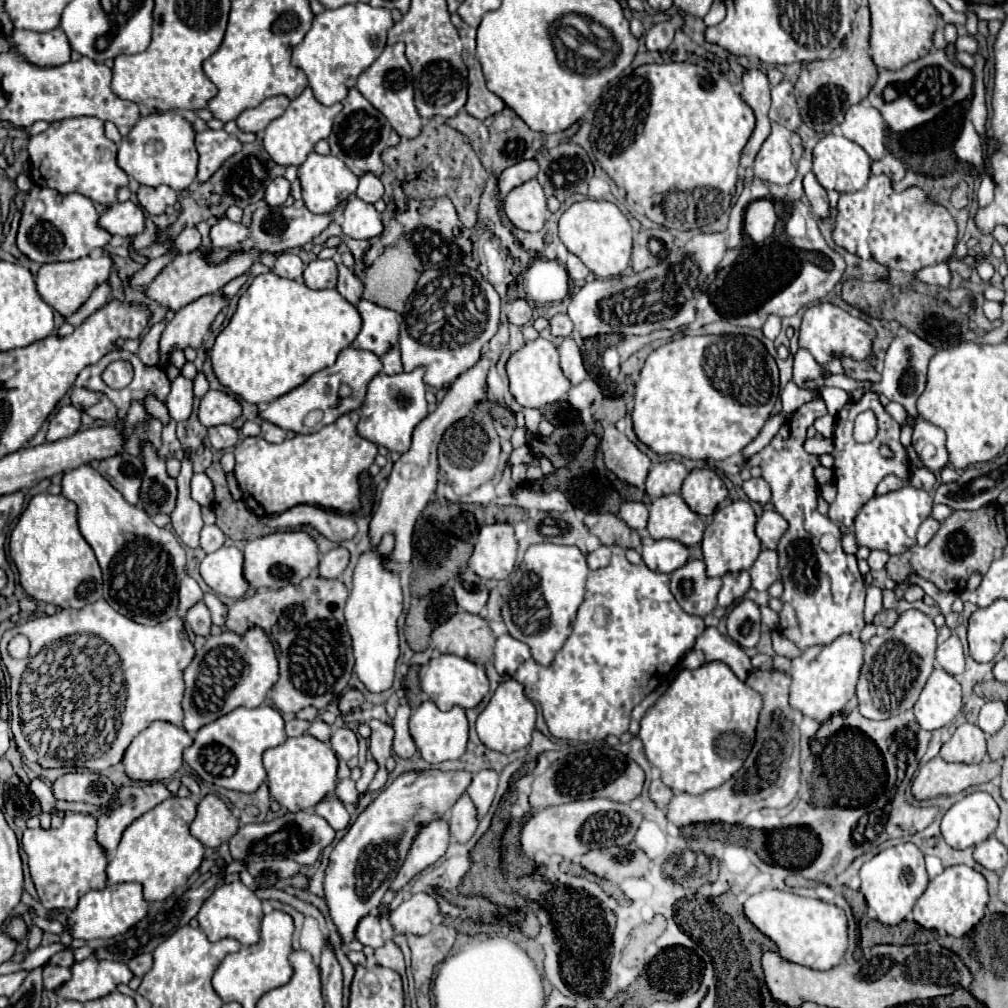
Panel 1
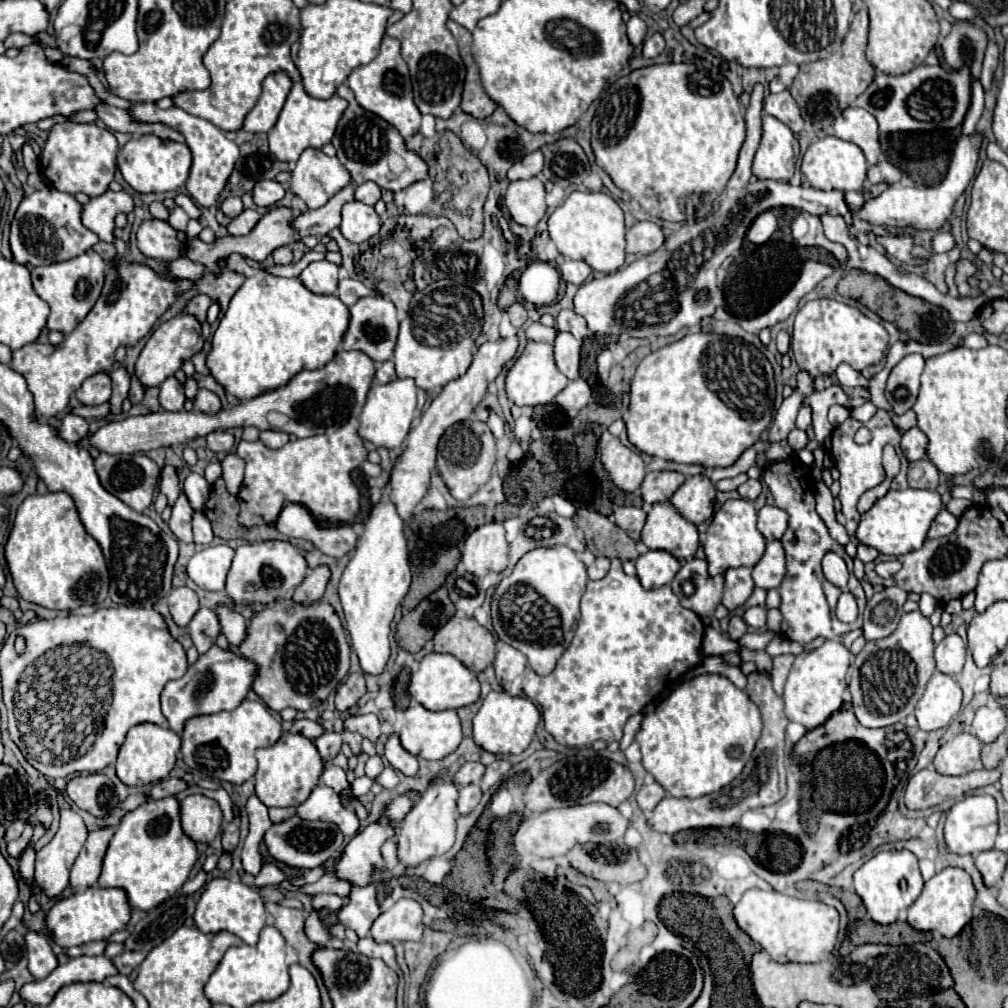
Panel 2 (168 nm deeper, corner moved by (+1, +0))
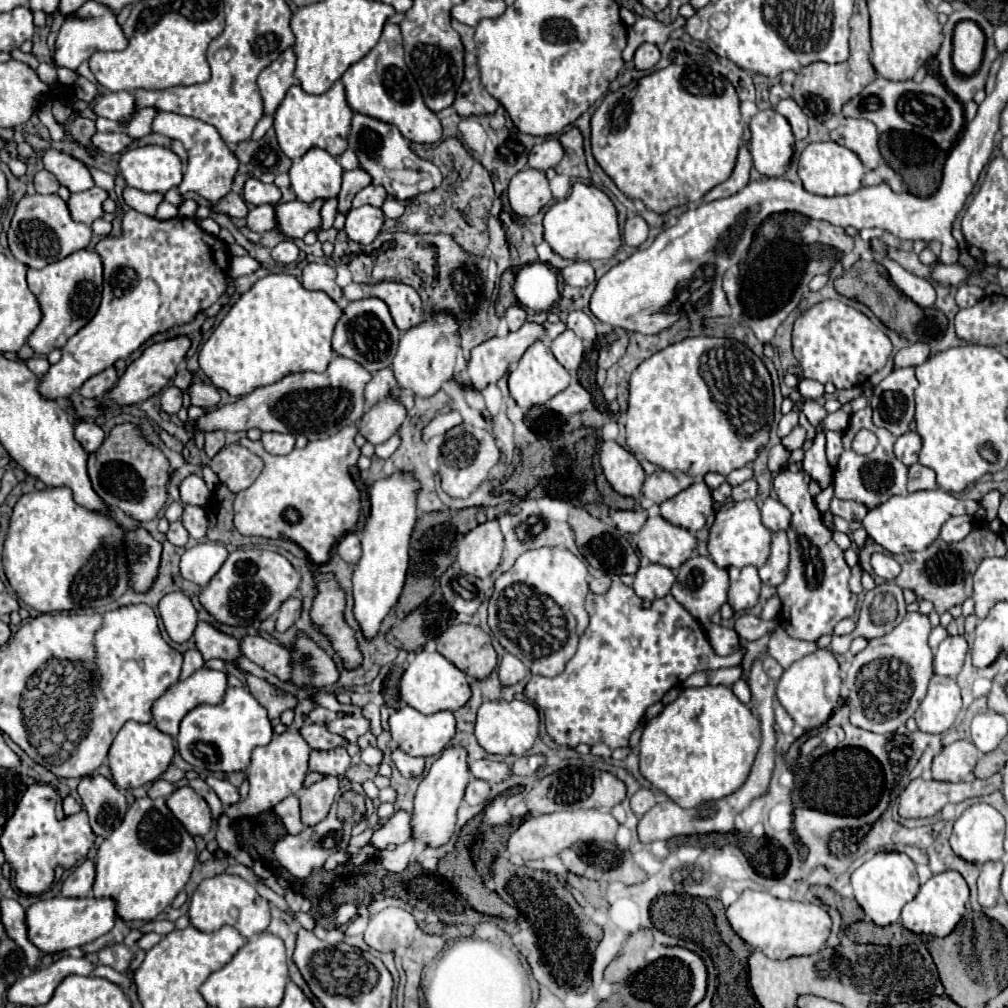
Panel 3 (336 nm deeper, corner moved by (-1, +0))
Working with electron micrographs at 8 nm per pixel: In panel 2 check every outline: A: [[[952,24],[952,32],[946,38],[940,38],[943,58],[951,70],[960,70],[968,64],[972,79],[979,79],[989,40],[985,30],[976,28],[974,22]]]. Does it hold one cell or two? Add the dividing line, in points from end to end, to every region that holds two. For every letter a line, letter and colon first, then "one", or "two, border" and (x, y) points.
A: one

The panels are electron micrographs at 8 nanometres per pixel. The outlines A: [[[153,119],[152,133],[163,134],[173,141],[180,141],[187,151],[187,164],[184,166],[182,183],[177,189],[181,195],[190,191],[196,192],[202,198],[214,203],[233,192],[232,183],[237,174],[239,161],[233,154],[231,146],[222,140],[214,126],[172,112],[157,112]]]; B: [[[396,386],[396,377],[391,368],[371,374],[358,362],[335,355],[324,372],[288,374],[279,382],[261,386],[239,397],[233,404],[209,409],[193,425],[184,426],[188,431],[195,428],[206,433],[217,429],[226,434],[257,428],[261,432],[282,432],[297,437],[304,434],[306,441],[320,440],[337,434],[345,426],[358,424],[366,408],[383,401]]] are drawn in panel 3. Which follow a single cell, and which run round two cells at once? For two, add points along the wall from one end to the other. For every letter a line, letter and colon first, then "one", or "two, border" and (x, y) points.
A: one
B: two, border (372, 374), (363, 391), (366, 407)

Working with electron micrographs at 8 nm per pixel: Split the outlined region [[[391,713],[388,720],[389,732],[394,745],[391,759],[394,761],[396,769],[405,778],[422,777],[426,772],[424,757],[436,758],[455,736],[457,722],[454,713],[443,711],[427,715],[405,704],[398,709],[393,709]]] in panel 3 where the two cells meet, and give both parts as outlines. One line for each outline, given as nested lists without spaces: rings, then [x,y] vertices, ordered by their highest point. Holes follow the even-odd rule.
[[[402,704],[398,709],[393,709],[391,713],[388,723],[394,748],[403,750],[409,756],[427,756],[434,759],[441,754],[441,750],[444,750],[444,747],[449,745],[452,737],[455,736],[457,722],[453,712],[443,711],[427,715]]]
[[[393,748],[391,757],[396,769],[405,778],[422,777],[426,772],[424,757],[409,756],[409,754],[397,748]]]

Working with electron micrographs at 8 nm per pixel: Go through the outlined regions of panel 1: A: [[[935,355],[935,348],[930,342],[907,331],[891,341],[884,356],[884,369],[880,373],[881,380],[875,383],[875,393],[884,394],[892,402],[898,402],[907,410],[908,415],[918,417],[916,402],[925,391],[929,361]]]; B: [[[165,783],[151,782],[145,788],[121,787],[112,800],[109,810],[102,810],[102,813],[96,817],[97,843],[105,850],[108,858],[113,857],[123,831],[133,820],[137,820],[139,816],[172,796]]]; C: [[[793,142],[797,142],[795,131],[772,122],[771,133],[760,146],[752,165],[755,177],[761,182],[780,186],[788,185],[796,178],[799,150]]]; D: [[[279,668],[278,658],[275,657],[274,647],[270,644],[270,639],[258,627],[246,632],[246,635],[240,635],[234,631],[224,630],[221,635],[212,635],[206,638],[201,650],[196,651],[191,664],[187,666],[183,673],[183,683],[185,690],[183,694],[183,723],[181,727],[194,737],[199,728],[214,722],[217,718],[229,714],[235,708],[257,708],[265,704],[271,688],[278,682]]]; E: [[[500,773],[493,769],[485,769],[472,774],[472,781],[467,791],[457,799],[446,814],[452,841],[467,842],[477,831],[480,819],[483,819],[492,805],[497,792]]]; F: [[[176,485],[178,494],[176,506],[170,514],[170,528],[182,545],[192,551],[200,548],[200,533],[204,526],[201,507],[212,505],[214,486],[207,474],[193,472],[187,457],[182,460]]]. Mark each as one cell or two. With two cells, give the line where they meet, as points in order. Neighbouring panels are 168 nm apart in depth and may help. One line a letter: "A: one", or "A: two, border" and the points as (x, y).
A: one
B: one
C: one
D: one
E: two, border (466, 791), (474, 803), (475, 815), (479, 819)
F: two, border (194, 473), (189, 481), (189, 495), (200, 507)

